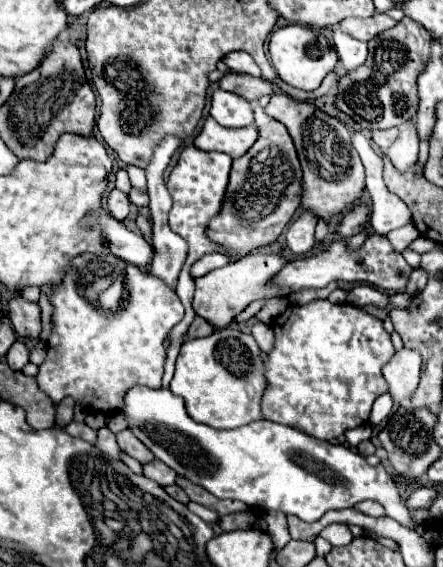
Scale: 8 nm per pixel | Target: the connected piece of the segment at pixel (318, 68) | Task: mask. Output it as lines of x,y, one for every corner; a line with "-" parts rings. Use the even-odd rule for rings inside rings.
287,24
275,30
269,40
269,56
271,56
273,68
277,70
283,82
307,92
319,88
325,74
331,72
337,64
337,52
325,38
325,32
311,26
301,26
301,24

